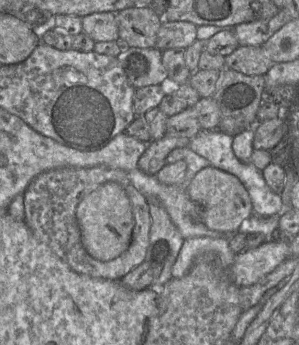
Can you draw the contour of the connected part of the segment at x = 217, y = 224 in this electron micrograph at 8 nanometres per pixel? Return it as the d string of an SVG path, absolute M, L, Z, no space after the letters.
M208 166L200 170L188 187L190 199L203 210L202 223L210 230L225 234L237 234L242 221L253 214L249 193L233 174Z

